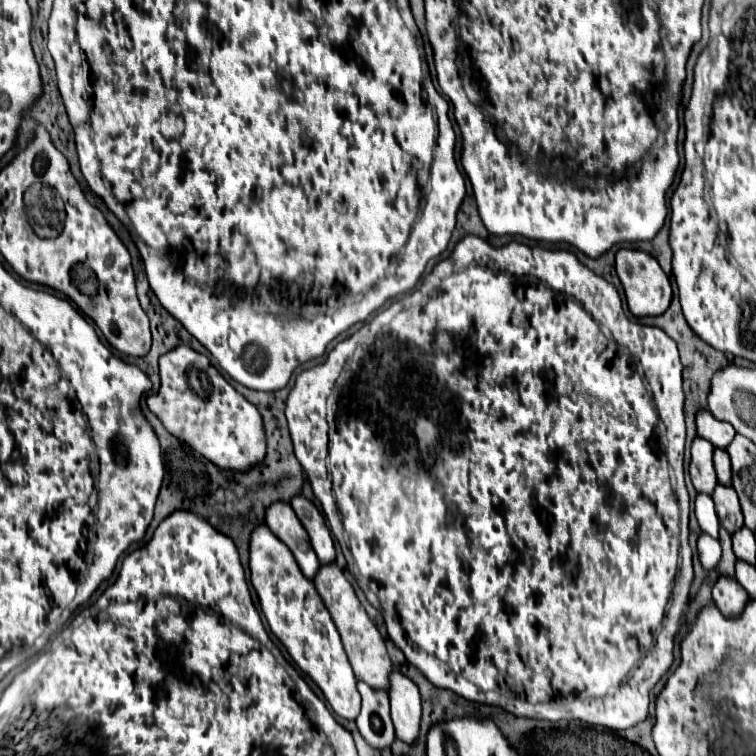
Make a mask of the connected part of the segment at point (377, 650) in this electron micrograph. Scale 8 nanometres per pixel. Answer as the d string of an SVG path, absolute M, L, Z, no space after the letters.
M324 564L318 568L314 584L316 584L316 588L320 588L320 598L324 600L340 636L342 636L342 644L344 644L344 650L348 654L348 660L352 664L356 678L376 690L388 690L388 672L392 670L392 662L388 658L386 644L384 644L380 632L376 630L374 622L368 618L366 610L362 608L360 600L356 598L354 588L344 578L342 570L336 564Z

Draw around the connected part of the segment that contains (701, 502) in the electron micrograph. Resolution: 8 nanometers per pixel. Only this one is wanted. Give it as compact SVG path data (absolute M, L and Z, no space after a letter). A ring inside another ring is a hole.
M698 494L696 496L696 518L698 518L698 524L700 524L702 532L710 534L712 538L718 538L720 522L718 522L718 516L714 512L714 502L708 494Z

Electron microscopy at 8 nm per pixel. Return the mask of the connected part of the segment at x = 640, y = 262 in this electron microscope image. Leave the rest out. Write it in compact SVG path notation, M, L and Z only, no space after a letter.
M622 248L616 254L616 272L624 286L628 308L636 318L660 316L666 312L666 308L670 306L670 300L672 300L672 286L670 286L668 276L656 262L656 258L652 258L646 252L640 252L640 250L624 250Z

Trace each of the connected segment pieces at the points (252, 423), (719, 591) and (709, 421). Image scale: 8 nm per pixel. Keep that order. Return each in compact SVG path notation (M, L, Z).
M178 346L166 352L164 356L160 356L160 378L162 378L160 392L158 396L148 396L148 406L162 420L168 432L192 444L196 452L212 460L212 464L216 464L218 468L242 472L244 468L250 468L252 464L258 464L264 458L264 428L260 412L222 378L218 368L204 354L194 352L190 346Z
M718 576L712 588L712 600L720 608L720 612L724 612L724 616L740 616L750 596L744 592L744 588L740 588L734 578Z
M708 410L696 412L696 432L700 438L712 442L716 448L726 448L736 434L728 422L716 420Z

